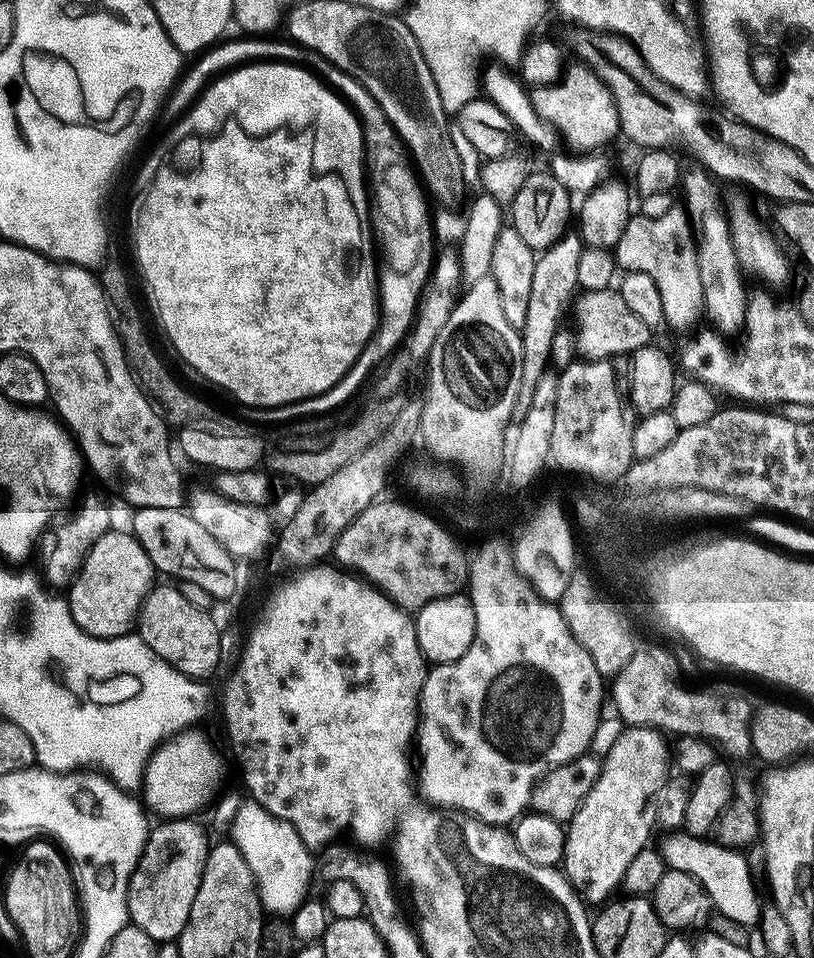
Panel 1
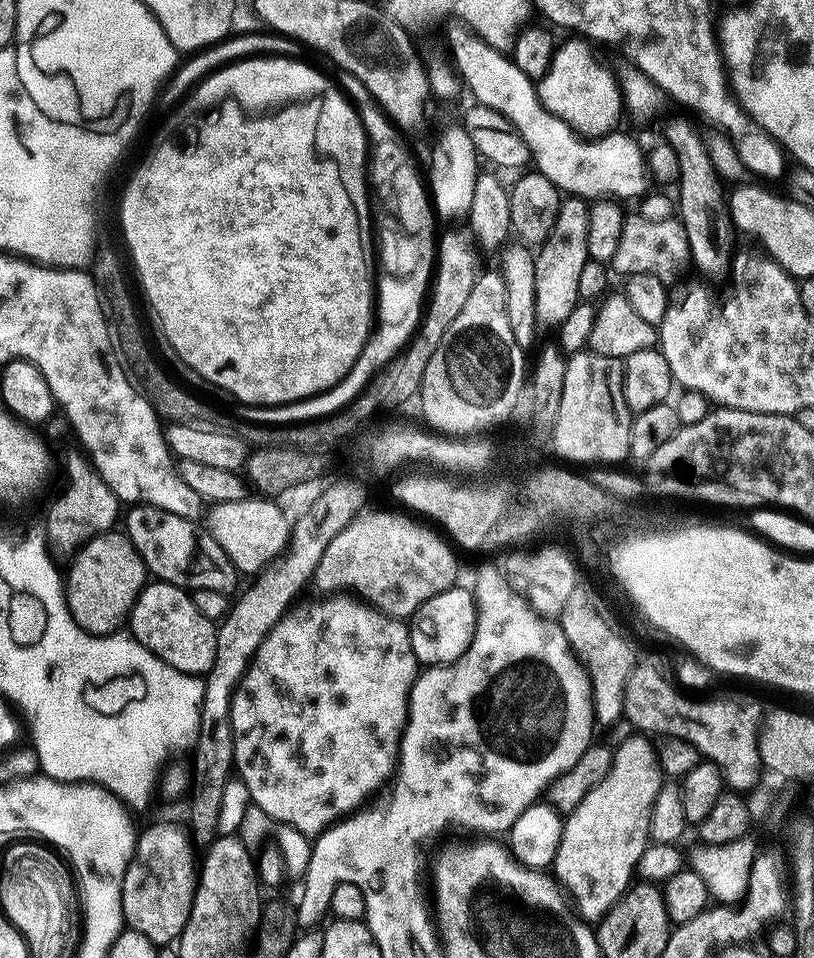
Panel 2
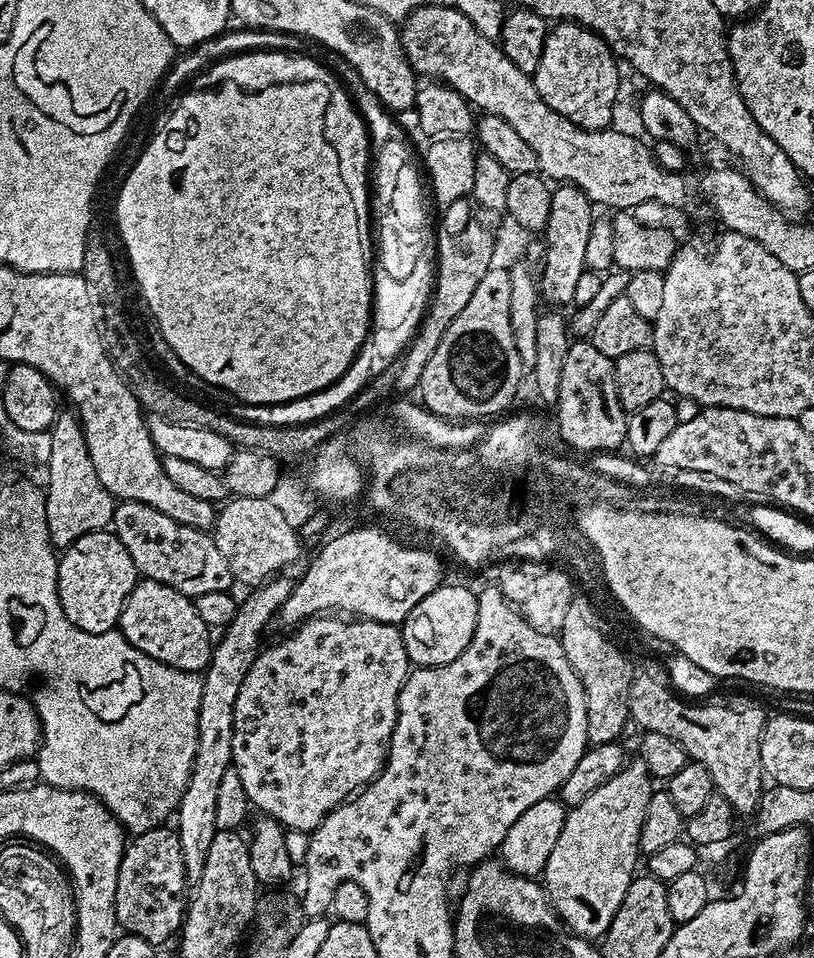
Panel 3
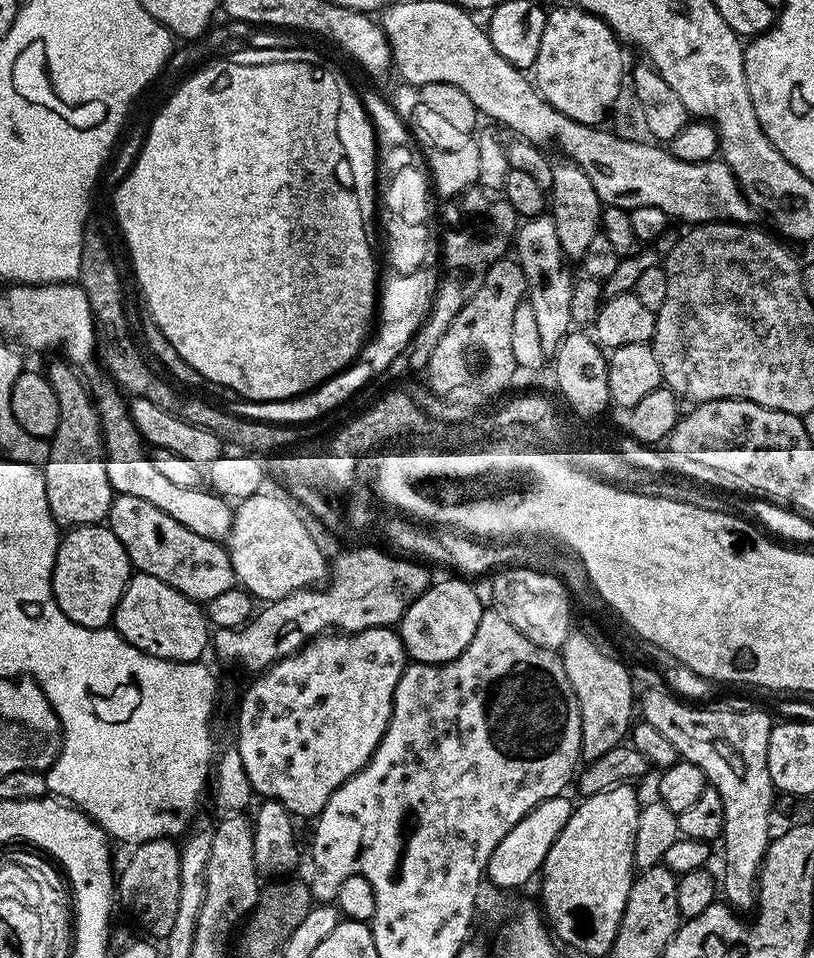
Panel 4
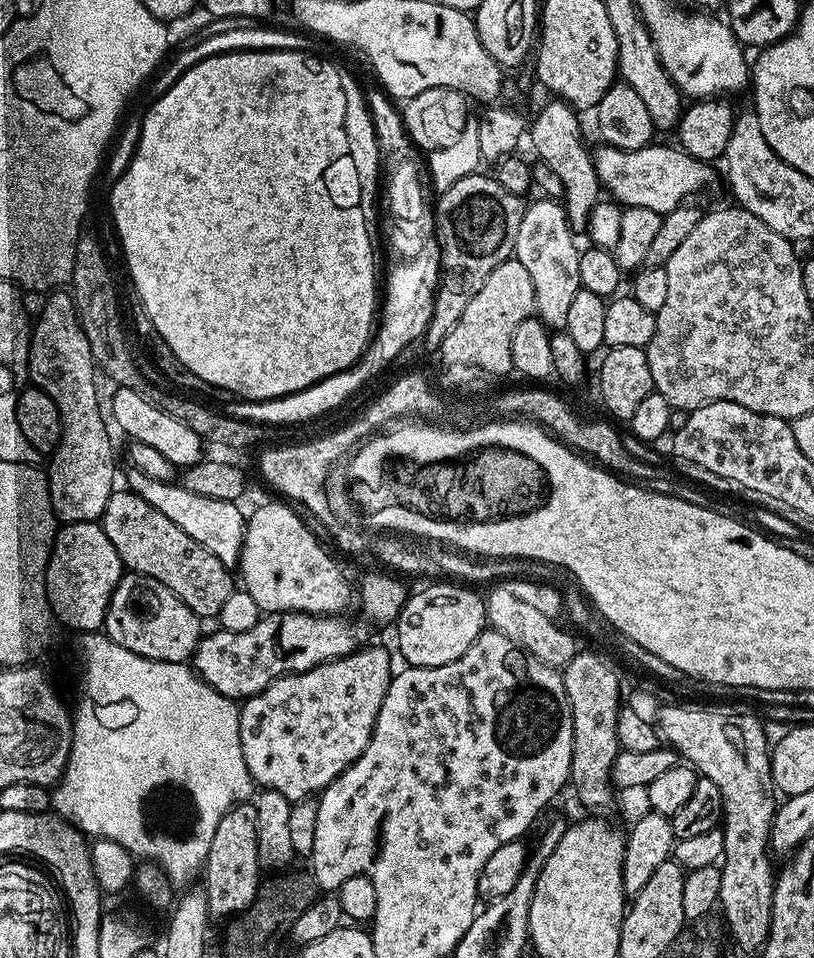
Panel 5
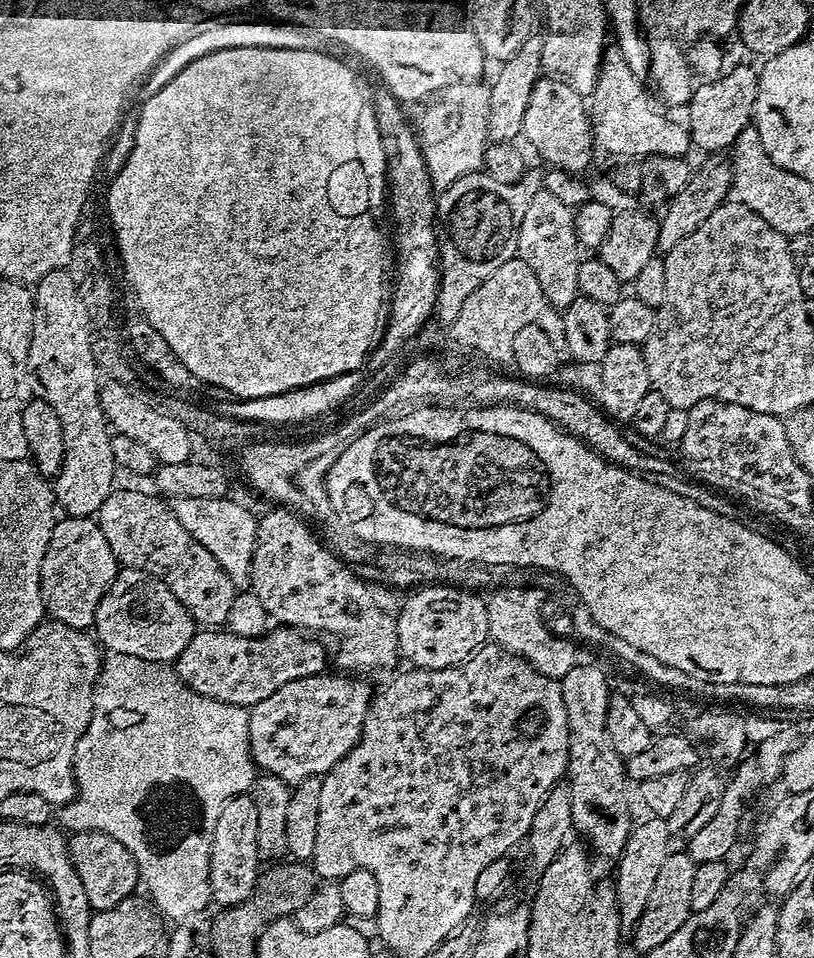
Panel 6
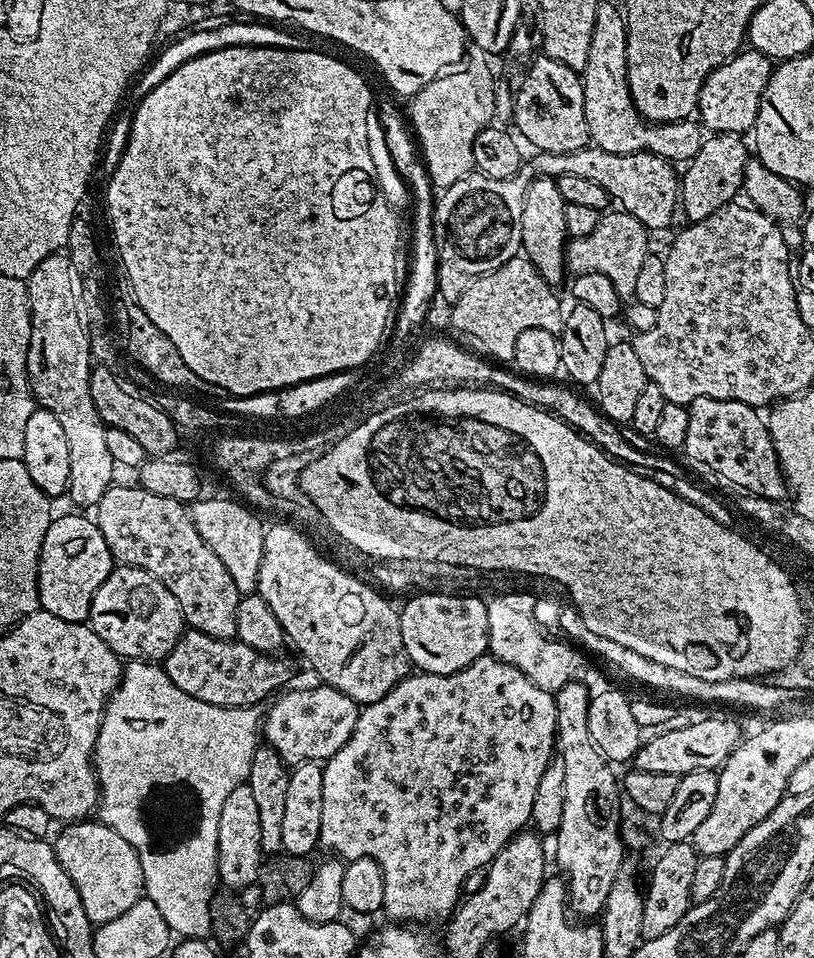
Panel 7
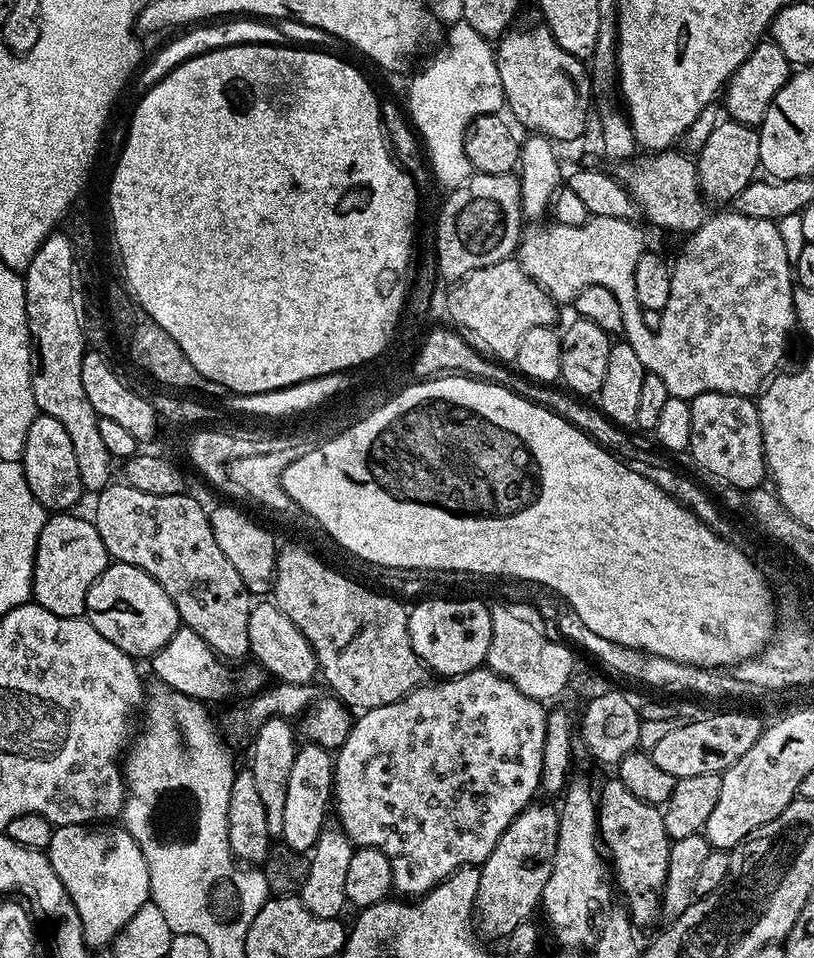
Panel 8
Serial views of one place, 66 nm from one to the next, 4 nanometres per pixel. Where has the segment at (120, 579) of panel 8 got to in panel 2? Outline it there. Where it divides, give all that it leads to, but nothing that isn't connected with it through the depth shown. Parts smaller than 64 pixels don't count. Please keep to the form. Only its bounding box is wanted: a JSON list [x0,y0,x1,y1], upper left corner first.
[130,582,217,677]

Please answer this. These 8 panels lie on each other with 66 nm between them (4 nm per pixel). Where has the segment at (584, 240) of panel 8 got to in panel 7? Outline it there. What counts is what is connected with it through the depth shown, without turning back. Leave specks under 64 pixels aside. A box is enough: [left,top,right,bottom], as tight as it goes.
[567,210,650,302]

